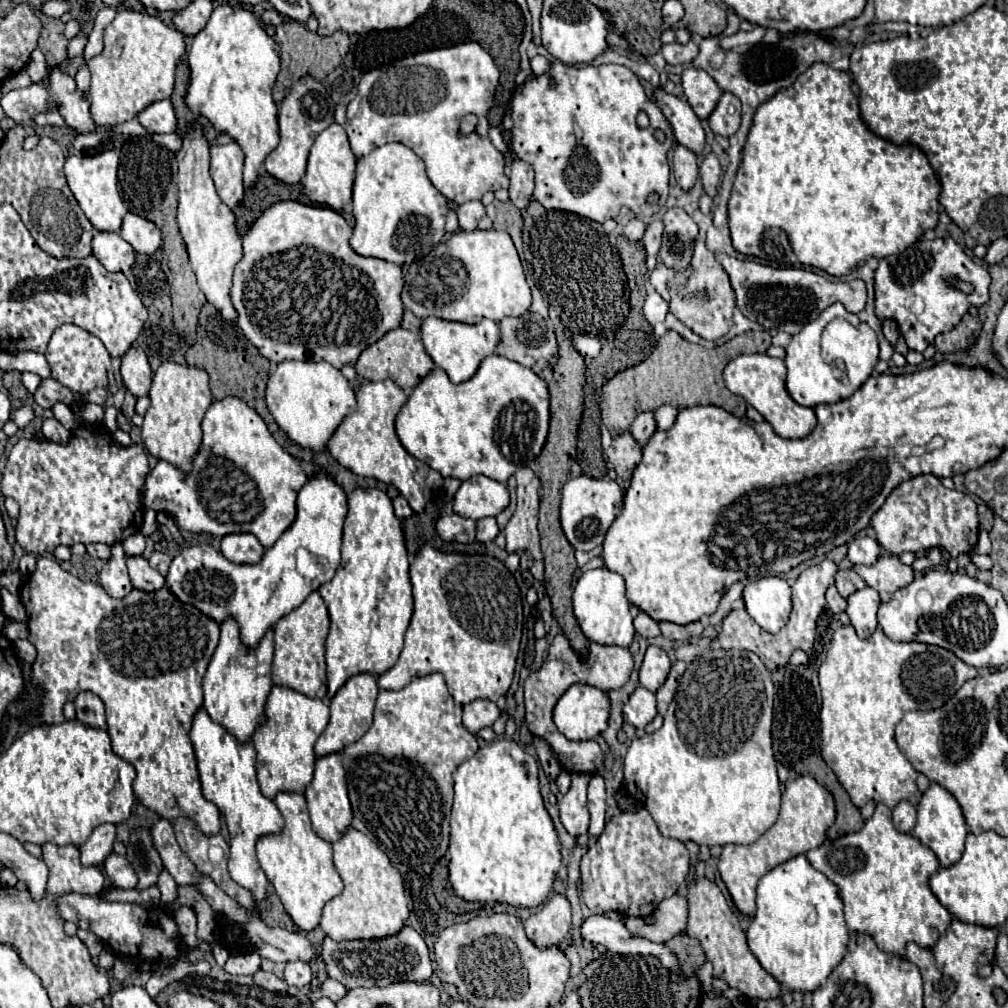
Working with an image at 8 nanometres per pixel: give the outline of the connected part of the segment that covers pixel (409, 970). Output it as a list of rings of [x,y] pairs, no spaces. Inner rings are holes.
[[[403,927],[401,933],[387,939],[377,941],[333,941],[325,937],[321,959],[327,965],[329,977],[349,983],[355,987],[373,987],[373,985],[389,985],[399,981],[427,981],[431,977],[431,957],[425,941],[411,927]]]

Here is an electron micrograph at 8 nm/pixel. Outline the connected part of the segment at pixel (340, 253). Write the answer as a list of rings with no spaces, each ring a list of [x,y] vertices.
[[[279,201],[265,209],[265,213],[253,223],[253,227],[243,235],[243,259],[235,265],[233,273],[233,285],[231,285],[231,303],[239,315],[237,327],[245,333],[245,337],[263,353],[273,363],[281,363],[285,359],[299,359],[299,361],[327,361],[333,367],[341,369],[343,365],[355,365],[357,357],[361,351],[375,341],[379,341],[387,331],[397,329],[401,323],[403,315],[403,303],[401,303],[401,289],[403,289],[403,277],[401,269],[395,263],[383,261],[383,259],[373,259],[373,257],[361,257],[349,247],[349,237],[351,237],[351,227],[347,221],[333,209],[329,207],[315,207],[315,205],[303,205],[297,201]]]

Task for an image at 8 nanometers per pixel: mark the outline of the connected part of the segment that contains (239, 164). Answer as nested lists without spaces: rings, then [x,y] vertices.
[[[231,141],[211,147],[211,177],[217,193],[227,207],[235,207],[243,199],[243,149]]]

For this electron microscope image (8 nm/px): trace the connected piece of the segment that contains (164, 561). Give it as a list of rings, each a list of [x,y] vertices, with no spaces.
[[[155,551],[155,553],[149,557],[149,565],[151,565],[153,569],[157,569],[161,575],[167,575],[169,563],[171,563],[171,555],[169,555],[169,553],[163,553],[163,551]]]

